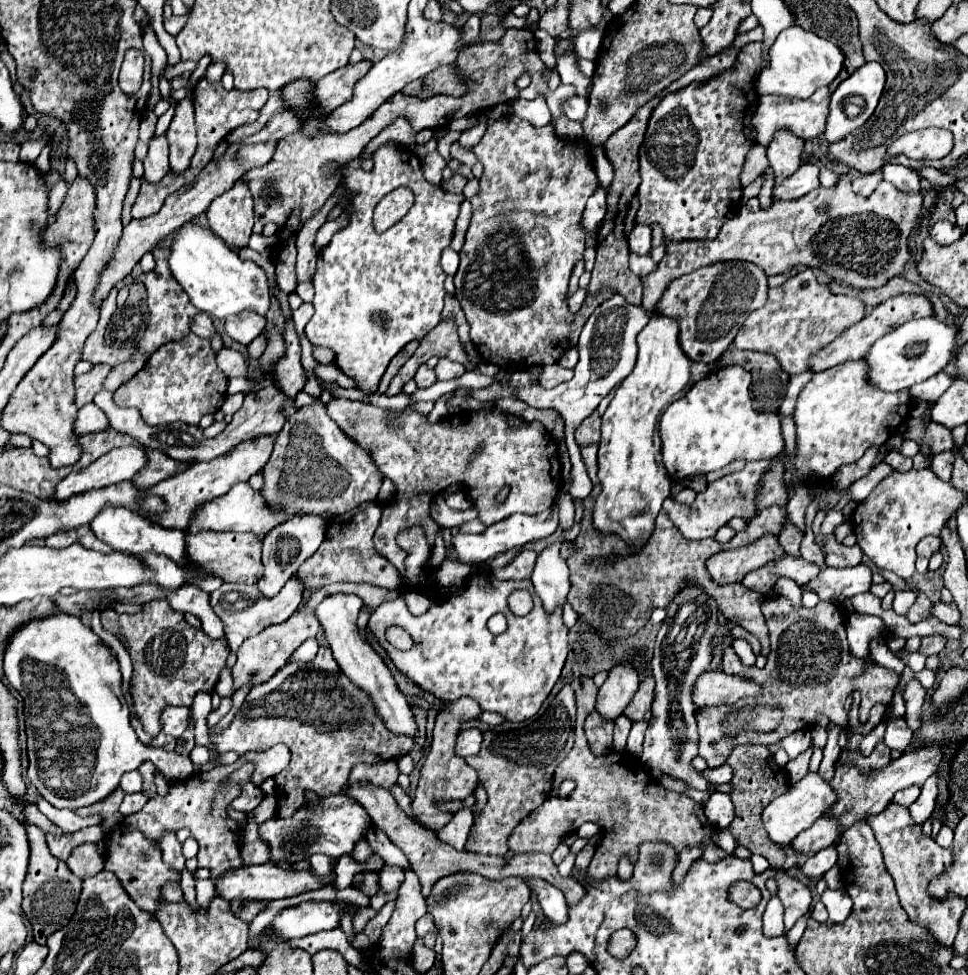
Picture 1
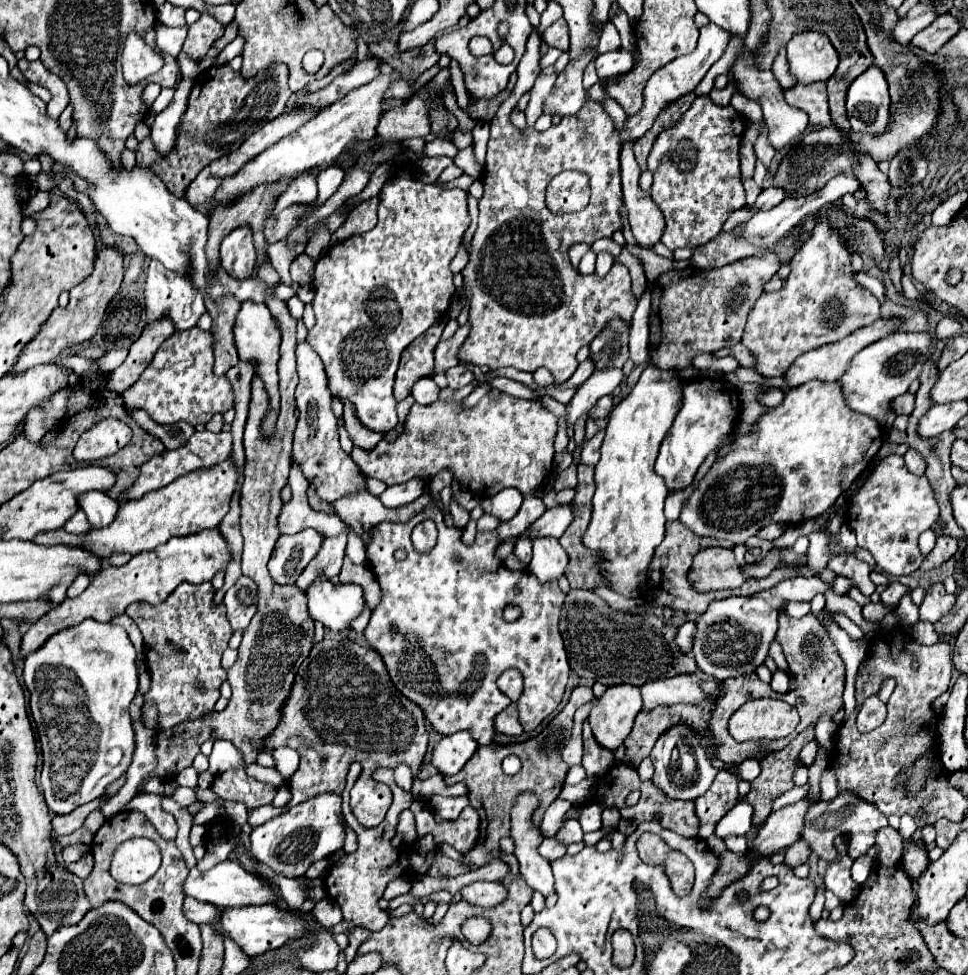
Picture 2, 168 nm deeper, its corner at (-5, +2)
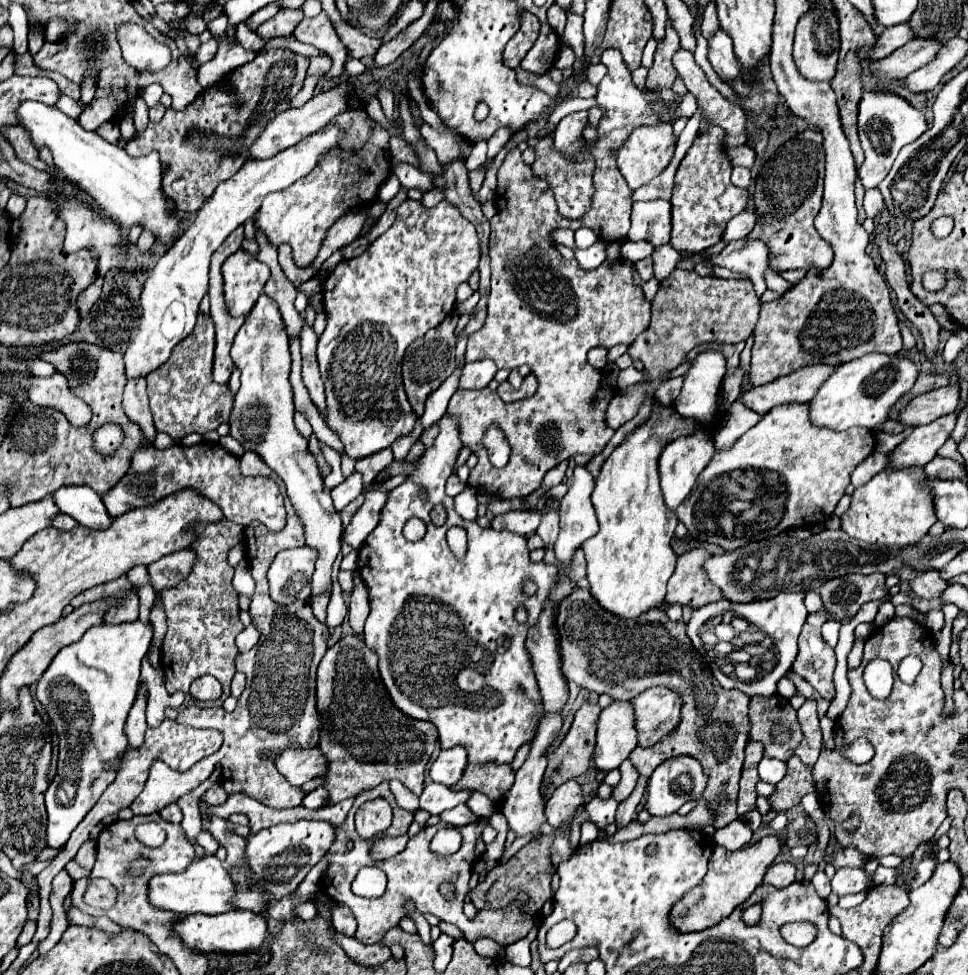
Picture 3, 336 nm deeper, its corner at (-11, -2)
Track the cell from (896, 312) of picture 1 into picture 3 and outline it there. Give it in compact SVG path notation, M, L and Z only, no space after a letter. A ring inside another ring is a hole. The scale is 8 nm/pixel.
M831 365L803 367L791 375L775 379L769 385L751 387L741 395L741 403L759 415L765 415L773 407L785 403L807 403L833 371L835 367Z

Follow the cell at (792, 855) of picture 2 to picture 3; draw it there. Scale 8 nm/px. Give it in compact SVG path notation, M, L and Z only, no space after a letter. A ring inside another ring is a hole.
M777 863L777 865L771 865L763 877L763 883L765 885L773 885L775 889L781 889L781 887L787 887L795 881L795 867L791 863Z

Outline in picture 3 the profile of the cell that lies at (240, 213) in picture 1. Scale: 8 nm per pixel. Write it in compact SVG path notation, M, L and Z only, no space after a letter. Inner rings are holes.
M239 249L223 263L223 293L229 315L247 317L263 285L269 279L269 267L257 261L251 253Z

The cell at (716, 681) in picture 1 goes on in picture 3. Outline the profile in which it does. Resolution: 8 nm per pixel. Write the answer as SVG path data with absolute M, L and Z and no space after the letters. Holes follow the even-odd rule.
M651 687L637 695L631 705L635 711L639 747L655 745L679 725L681 697L667 687Z

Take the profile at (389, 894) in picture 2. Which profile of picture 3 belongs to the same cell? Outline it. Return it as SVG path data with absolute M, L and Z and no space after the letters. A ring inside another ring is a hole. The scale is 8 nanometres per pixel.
M409 911L411 915L411 919L415 921L415 925L417 925L417 931L419 931L419 937L421 937L421 941L425 943L425 945L431 945L433 941L431 941L431 925L427 923L427 919L421 915L421 913L417 913L417 911Z

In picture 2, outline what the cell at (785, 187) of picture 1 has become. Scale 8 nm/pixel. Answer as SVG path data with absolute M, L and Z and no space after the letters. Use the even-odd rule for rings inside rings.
M769 187L769 189L761 191L761 195L757 197L753 209L769 209L769 207L775 207L785 197L787 197L787 191L783 191L783 187Z

